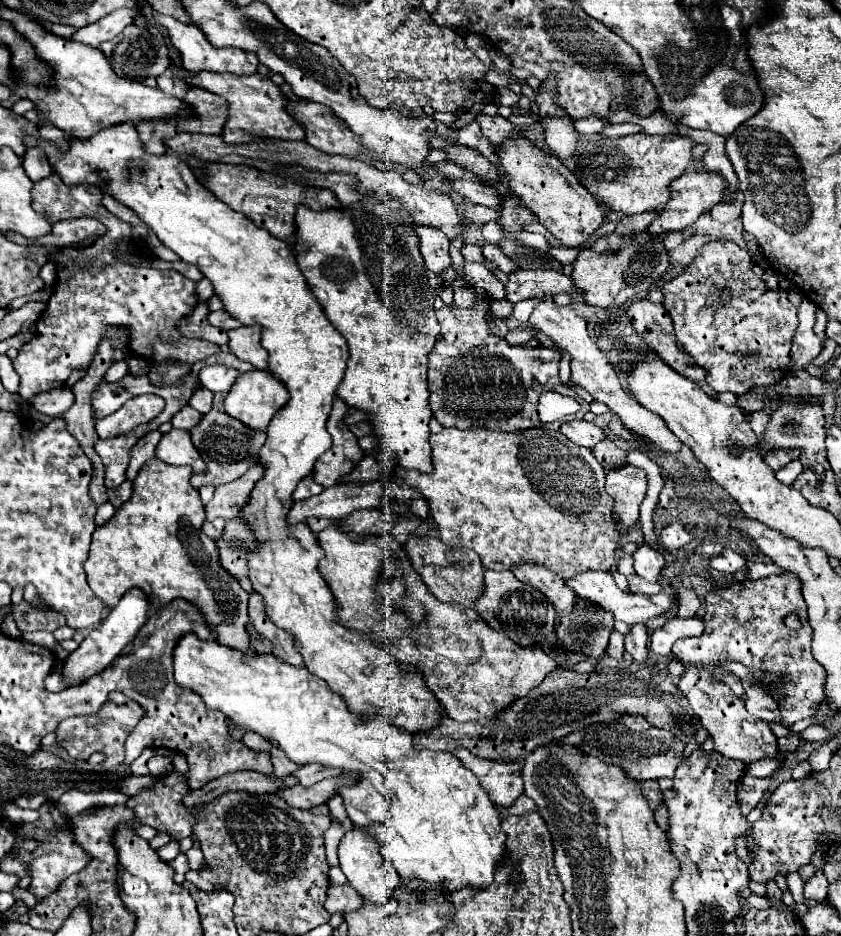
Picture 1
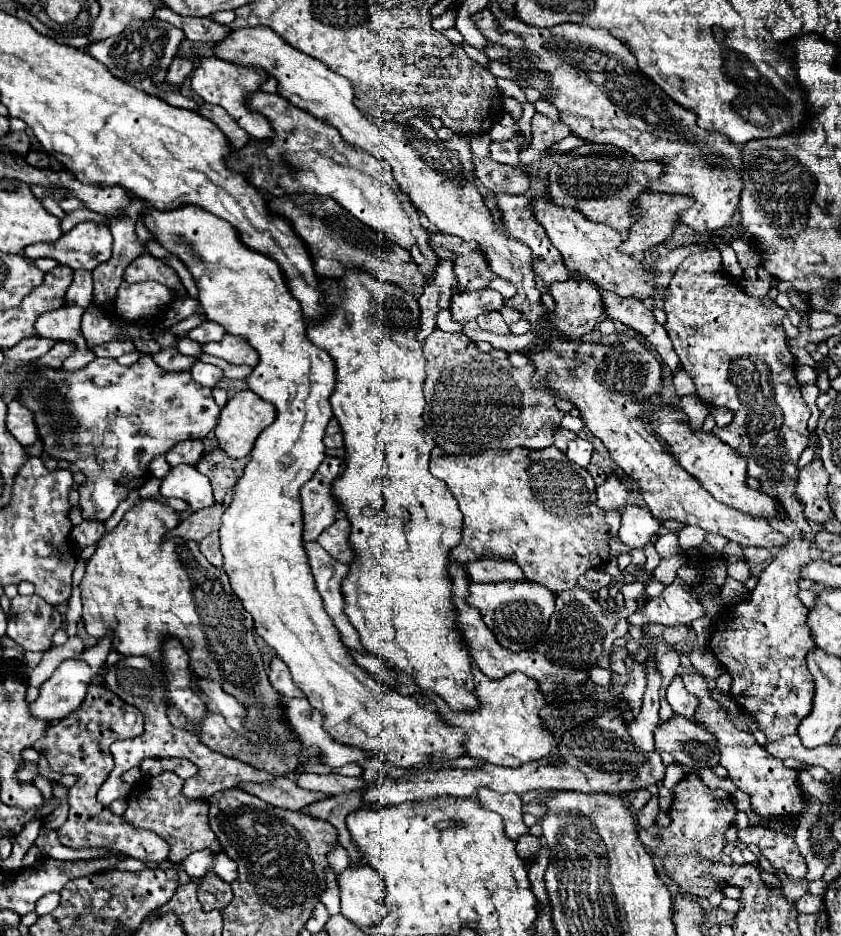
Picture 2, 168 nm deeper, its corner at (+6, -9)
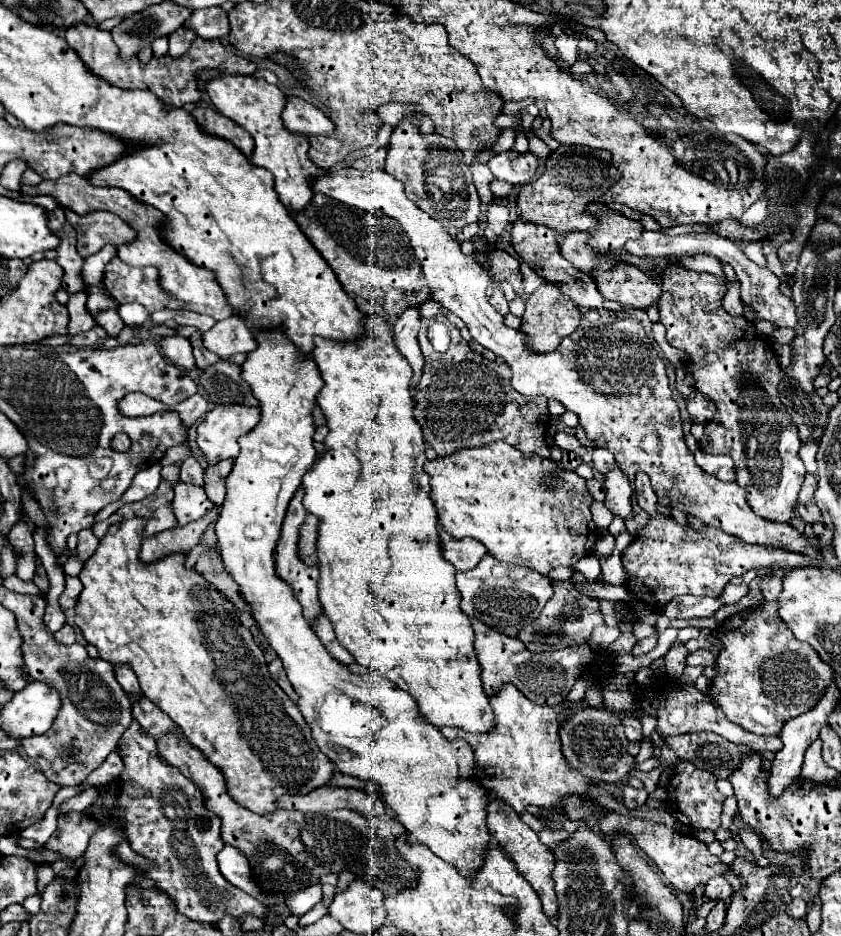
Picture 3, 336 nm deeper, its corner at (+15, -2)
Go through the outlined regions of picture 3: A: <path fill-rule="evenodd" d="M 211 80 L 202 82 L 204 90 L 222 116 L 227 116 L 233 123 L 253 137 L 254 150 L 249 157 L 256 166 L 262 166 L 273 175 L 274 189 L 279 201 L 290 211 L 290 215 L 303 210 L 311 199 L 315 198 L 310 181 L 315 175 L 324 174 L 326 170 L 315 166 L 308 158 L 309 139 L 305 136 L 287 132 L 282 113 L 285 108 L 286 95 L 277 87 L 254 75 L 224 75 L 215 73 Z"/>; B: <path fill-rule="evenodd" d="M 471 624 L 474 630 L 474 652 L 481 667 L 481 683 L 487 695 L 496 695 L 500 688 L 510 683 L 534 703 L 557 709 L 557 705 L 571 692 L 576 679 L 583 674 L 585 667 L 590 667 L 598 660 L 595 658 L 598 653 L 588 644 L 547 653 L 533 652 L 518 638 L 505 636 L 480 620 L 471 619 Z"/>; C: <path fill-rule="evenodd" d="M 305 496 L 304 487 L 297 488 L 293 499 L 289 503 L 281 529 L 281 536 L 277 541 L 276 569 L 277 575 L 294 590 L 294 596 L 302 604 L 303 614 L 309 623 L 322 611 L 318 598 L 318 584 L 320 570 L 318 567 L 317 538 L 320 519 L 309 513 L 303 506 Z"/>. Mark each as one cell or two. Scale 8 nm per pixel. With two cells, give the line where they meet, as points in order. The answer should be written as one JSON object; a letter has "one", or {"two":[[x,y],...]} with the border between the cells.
{"A":"one","B":"one","C":{"two":[[309,513],[298,527],[297,553],[307,563],[317,565]]}}

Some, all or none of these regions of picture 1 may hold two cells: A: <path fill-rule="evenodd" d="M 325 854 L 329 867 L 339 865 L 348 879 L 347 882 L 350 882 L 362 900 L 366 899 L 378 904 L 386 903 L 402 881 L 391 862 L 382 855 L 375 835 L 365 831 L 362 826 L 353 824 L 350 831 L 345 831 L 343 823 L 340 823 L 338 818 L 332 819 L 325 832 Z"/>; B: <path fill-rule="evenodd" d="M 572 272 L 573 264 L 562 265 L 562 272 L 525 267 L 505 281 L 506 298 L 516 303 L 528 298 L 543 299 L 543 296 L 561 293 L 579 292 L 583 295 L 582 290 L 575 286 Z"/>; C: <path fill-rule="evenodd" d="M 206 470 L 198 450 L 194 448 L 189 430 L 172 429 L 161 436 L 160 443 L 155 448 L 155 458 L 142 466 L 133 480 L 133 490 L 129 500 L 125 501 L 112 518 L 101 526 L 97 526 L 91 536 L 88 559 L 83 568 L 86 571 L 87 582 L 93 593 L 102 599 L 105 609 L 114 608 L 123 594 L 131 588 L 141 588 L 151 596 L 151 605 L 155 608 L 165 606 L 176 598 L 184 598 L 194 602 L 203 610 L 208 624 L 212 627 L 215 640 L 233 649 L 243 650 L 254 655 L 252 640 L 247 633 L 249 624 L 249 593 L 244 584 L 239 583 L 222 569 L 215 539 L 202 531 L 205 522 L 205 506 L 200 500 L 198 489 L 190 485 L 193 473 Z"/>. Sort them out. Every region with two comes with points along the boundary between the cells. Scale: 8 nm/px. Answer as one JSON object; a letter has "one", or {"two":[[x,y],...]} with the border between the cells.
{"A":{"two":[[345,831],[336,849],[339,864]]},"B":"one","C":{"two":[[155,457],[157,456],[175,465],[189,465],[193,472]]}}

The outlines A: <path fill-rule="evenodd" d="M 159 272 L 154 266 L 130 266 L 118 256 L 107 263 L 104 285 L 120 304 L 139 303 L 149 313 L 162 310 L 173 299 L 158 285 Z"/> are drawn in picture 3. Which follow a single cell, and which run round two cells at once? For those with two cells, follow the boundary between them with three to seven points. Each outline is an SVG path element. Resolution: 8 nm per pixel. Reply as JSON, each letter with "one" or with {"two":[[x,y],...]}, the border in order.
{"A":"one"}

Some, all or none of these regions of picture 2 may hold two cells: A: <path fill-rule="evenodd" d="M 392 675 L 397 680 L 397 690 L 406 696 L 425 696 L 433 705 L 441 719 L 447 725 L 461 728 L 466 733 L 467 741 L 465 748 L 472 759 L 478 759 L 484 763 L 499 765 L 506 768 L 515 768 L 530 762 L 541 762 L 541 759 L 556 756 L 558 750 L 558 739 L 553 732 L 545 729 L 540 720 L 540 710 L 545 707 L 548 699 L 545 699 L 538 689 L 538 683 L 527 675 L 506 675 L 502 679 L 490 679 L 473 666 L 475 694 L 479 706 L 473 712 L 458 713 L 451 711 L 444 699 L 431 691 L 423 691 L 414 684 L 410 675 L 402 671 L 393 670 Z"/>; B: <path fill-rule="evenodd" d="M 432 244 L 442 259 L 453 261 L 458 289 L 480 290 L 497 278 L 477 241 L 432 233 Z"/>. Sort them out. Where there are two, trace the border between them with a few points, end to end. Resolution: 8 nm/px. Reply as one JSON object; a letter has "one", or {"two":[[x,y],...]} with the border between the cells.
{"A":"one","B":"one"}

